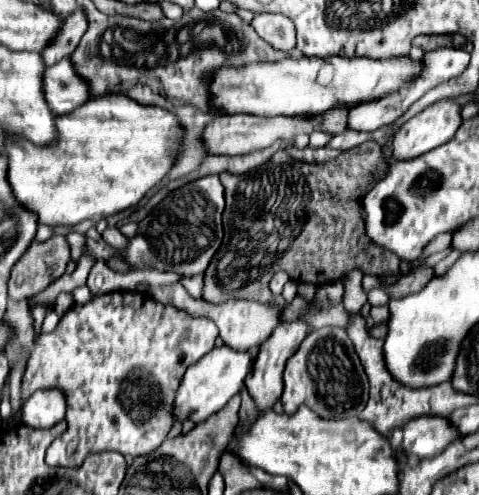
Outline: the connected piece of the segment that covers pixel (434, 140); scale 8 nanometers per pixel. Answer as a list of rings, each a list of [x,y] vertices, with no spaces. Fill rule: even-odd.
[[[440,100],[410,118],[392,140],[392,160],[410,160],[450,142],[462,124],[460,110],[456,102]]]

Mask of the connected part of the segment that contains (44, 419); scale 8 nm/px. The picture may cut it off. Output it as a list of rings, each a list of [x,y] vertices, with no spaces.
[[[38,390],[30,396],[22,410],[22,422],[30,428],[52,428],[66,414],[66,398],[58,390]]]

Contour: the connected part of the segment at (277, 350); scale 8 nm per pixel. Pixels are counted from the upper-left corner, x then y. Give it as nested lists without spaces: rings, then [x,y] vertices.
[[[294,320],[294,322],[286,322],[286,324],[280,324],[272,334],[270,338],[260,346],[258,350],[258,356],[254,360],[254,366],[252,366],[252,372],[248,374],[246,378],[246,388],[250,392],[250,396],[254,398],[258,410],[268,410],[274,406],[274,402],[282,396],[282,372],[284,372],[284,366],[286,366],[286,360],[298,350],[298,344],[302,344],[302,340],[308,336],[310,328],[304,320]]]

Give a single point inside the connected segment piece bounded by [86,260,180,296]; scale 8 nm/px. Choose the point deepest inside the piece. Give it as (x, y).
(102, 279)

